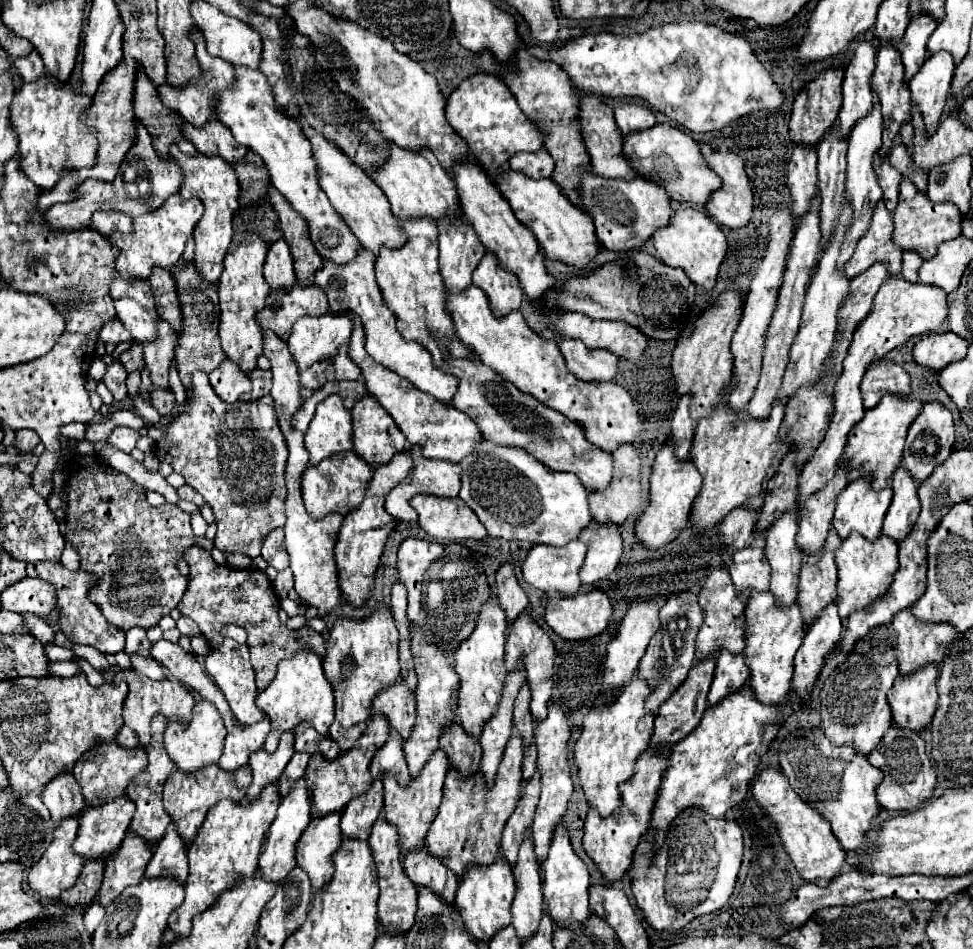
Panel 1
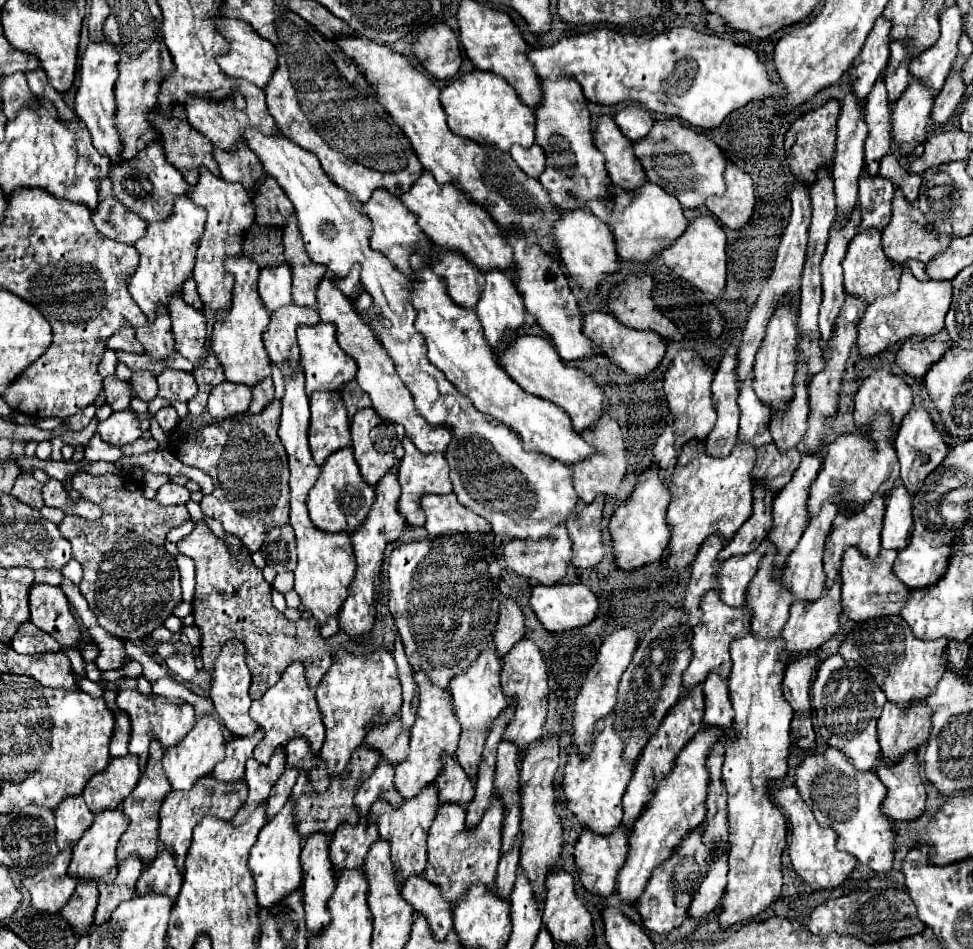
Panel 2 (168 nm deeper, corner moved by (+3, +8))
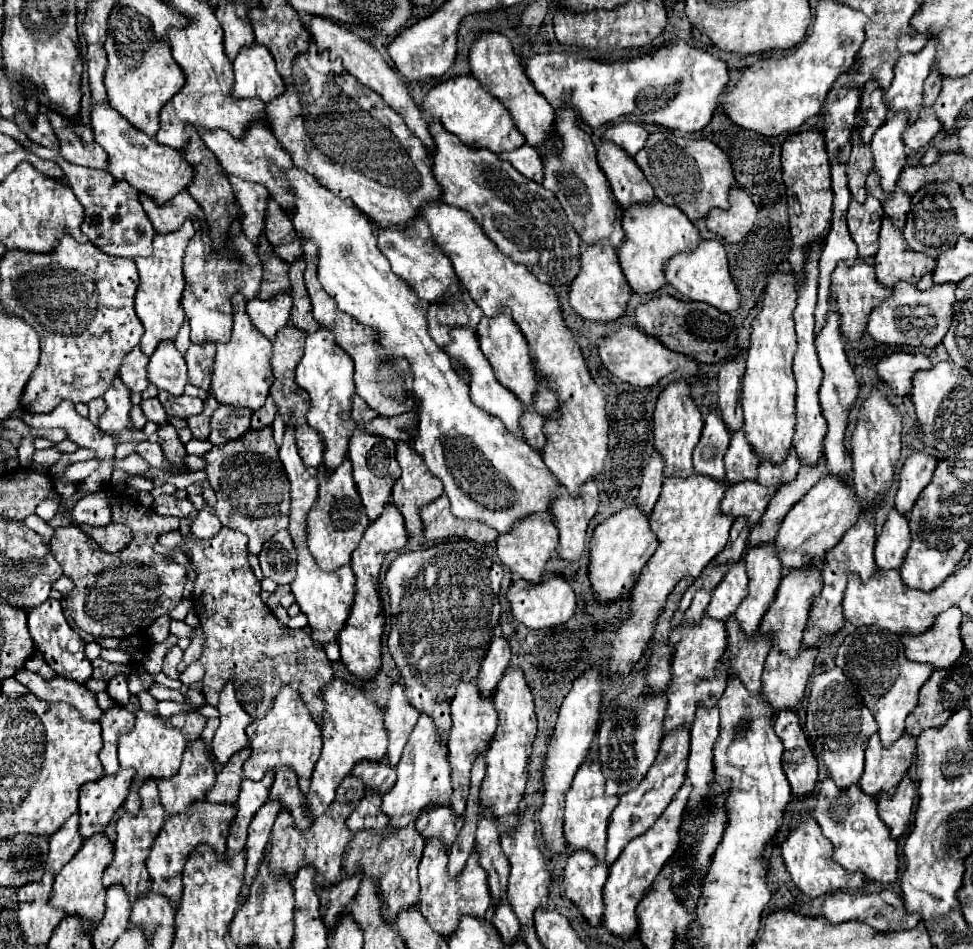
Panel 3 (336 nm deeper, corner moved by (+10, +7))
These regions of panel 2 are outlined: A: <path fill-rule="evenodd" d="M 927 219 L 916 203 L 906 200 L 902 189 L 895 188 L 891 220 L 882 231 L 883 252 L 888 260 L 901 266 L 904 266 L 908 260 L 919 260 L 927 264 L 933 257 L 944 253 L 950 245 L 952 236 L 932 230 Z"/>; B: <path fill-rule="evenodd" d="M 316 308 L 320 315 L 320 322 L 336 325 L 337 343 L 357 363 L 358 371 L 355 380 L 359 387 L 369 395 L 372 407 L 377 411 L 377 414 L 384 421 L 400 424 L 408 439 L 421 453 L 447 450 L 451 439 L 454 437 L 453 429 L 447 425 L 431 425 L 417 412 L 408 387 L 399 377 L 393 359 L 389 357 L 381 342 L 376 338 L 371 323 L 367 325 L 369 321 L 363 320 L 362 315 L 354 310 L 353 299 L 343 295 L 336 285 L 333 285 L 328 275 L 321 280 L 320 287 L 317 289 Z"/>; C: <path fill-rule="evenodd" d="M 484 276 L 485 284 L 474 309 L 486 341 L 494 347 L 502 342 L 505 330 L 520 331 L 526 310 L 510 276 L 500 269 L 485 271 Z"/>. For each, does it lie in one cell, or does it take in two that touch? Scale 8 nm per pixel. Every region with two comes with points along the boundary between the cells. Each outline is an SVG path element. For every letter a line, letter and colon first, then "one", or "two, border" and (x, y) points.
A: one
B: one
C: one

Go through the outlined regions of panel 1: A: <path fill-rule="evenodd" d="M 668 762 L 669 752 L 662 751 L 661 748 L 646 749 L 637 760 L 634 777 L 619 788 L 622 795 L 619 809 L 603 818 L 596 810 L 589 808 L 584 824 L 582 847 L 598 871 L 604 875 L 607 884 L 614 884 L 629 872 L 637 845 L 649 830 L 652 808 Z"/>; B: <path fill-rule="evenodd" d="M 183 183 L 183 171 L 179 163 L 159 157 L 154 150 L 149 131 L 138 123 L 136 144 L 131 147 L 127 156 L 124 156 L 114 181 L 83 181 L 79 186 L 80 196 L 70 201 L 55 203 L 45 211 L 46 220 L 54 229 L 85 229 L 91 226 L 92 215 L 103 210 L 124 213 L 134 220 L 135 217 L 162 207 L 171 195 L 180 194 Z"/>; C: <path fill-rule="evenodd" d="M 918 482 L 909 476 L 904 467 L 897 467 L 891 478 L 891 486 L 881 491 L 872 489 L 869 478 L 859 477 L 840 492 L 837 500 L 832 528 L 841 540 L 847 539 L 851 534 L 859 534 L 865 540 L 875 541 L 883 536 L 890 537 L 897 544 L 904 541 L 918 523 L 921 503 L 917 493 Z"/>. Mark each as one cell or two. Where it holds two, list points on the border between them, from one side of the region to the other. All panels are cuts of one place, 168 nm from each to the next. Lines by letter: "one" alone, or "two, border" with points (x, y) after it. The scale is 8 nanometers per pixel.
A: one
B: one
C: two, border (891, 486), (891, 501), (883, 516), (881, 533)

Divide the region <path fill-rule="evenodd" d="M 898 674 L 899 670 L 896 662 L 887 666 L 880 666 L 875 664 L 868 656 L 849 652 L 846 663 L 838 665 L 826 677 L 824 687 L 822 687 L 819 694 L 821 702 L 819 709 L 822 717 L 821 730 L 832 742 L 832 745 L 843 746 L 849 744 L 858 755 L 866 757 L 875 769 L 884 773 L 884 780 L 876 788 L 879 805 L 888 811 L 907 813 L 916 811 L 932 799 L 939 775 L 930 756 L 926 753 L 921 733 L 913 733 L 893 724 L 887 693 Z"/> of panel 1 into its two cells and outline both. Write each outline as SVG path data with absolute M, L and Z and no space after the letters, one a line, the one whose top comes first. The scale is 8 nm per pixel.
M849 652L846 663L838 665L832 673L826 677L824 687L820 691L821 730L834 746L849 744L858 755L868 758L868 755L876 749L884 735L893 724L891 709L888 706L887 693L898 677L899 670L896 662L887 666L875 664L868 656Z
M892 724L867 759L875 769L884 773L884 780L876 788L877 801L882 808L907 813L916 811L932 799L939 775L930 756L926 753L921 733L913 733Z

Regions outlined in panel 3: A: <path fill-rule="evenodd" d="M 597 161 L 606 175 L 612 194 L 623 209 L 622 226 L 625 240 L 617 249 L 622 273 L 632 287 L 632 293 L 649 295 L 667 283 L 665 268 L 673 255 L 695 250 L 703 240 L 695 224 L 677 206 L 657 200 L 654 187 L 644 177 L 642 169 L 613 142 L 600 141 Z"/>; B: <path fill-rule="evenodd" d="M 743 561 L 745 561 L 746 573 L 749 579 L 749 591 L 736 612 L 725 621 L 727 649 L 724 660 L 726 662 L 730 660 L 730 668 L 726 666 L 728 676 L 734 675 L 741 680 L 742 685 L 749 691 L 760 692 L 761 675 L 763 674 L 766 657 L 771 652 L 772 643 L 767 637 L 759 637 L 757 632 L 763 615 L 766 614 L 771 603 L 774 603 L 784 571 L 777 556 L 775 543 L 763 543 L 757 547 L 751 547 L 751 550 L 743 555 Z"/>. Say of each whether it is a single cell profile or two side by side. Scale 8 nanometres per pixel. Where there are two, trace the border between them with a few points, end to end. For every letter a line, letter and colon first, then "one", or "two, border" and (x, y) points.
A: two, border (656, 200), (635, 204), (623, 209)
B: two, border (733, 614), (737, 627), (745, 637), (748, 638), (754, 634), (756, 635)

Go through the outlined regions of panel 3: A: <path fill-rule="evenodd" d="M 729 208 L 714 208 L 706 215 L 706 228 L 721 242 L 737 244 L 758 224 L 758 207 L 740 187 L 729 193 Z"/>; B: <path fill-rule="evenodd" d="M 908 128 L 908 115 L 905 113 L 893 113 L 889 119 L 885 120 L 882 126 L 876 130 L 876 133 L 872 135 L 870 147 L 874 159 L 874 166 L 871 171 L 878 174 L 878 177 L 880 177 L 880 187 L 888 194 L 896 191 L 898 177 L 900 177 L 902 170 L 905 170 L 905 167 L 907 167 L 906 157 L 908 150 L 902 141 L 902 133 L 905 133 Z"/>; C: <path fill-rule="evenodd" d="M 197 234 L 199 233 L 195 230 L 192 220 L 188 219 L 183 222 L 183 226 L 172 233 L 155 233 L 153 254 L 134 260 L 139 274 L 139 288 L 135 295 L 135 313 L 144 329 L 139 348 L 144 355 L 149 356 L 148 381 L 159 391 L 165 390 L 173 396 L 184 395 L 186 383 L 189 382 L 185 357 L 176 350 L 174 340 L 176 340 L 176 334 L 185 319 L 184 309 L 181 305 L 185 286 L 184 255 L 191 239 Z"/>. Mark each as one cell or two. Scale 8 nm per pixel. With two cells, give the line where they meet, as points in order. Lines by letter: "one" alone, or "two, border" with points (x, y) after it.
A: one
B: one
C: two, border (173, 343), (162, 341), (150, 357)

